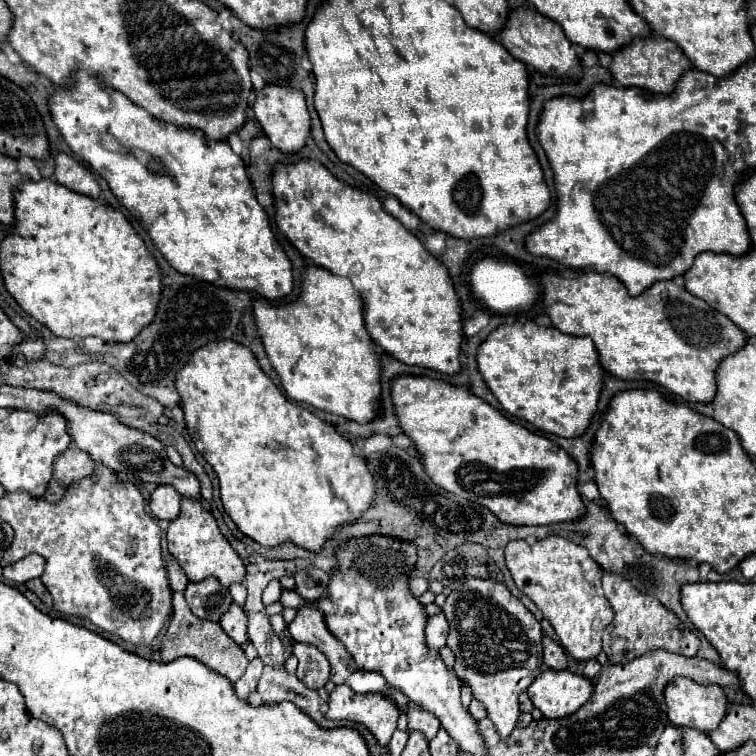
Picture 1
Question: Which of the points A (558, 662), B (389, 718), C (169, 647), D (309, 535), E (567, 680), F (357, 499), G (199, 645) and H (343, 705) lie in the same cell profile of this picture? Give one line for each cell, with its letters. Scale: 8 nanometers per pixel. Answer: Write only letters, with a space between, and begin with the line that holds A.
A
B H
C G
D F
E

